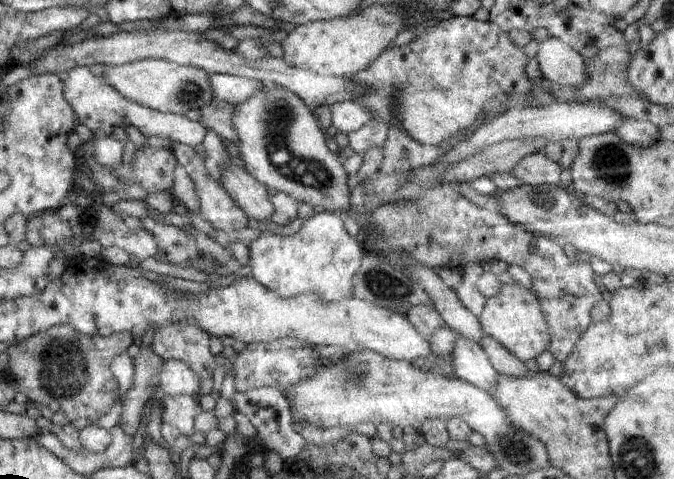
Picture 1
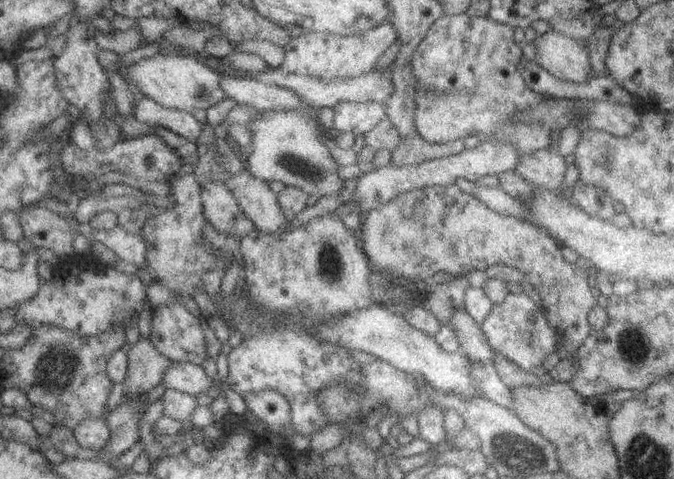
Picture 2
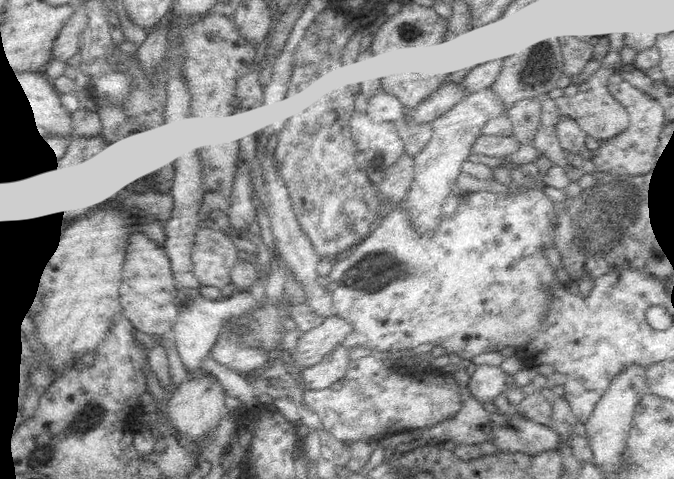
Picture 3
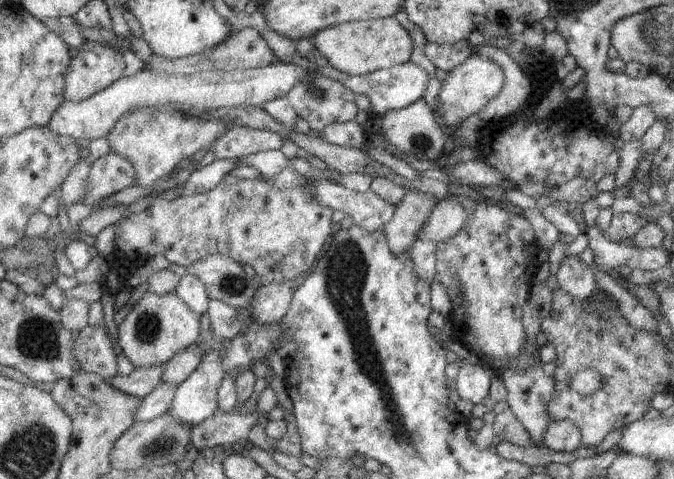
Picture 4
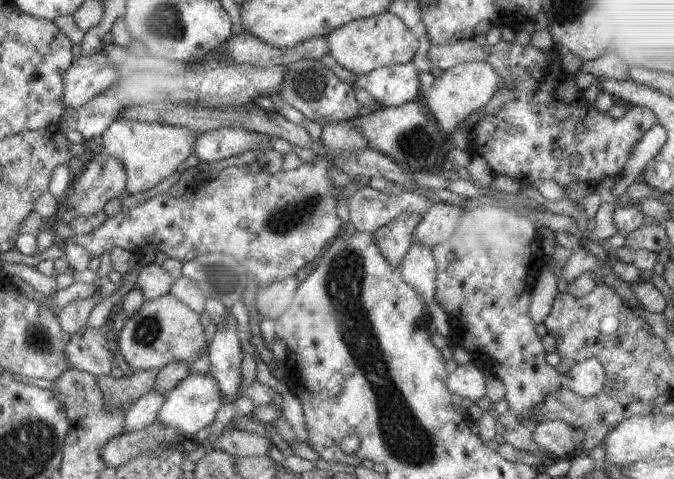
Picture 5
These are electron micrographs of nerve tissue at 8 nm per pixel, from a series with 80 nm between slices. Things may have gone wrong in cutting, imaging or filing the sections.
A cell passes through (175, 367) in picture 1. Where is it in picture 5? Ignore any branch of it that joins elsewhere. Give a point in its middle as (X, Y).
(467, 380)

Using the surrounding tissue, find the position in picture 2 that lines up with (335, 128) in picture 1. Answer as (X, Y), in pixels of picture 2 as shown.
(342, 130)

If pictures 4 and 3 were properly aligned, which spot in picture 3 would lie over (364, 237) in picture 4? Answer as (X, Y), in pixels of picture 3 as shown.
(345, 295)

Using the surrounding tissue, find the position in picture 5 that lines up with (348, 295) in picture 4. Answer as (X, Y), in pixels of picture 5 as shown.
(348, 295)

